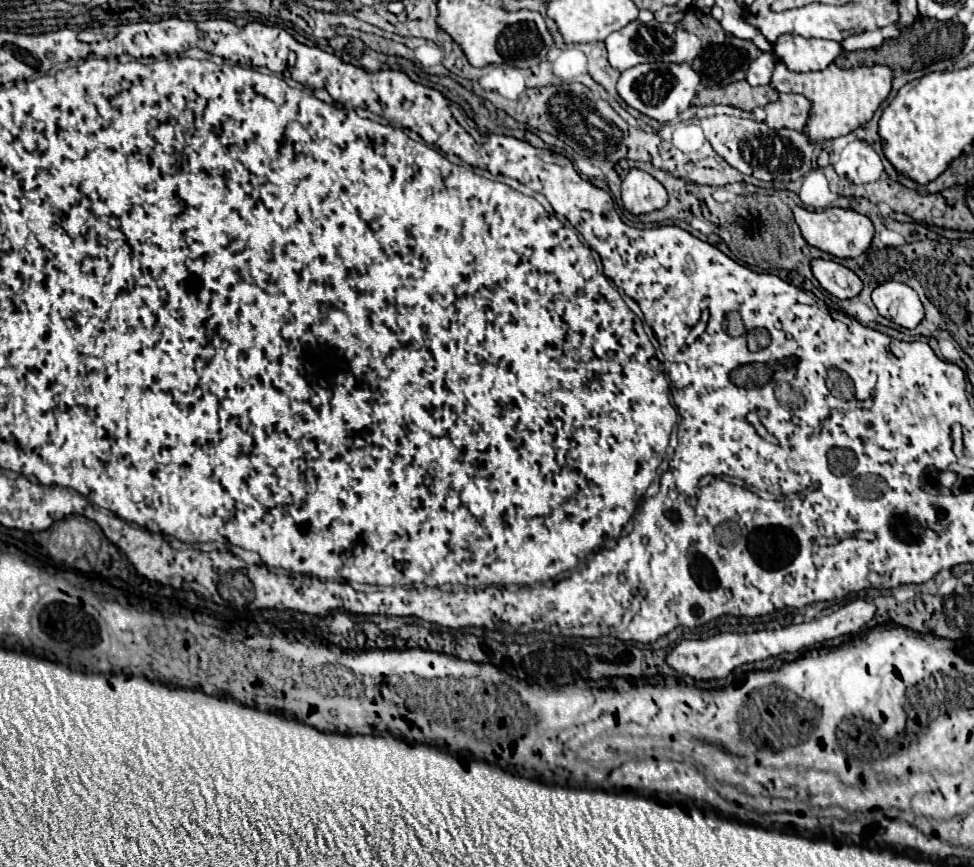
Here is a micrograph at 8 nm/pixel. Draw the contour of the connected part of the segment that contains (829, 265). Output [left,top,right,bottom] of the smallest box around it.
[811,259,861,299]

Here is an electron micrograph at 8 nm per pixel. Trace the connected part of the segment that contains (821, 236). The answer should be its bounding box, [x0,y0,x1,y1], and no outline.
[795,207,873,259]

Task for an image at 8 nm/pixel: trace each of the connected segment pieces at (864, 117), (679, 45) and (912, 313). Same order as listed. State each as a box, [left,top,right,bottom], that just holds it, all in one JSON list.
[[771,61,893,141],[605,21,701,71],[871,281,925,329]]

